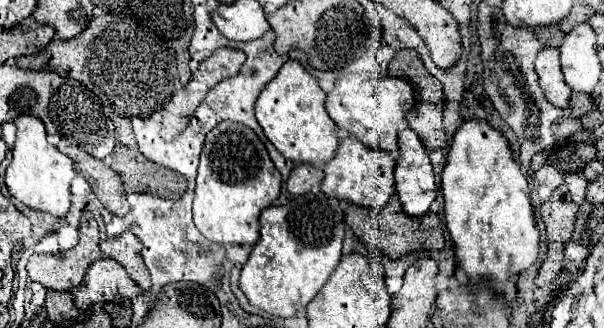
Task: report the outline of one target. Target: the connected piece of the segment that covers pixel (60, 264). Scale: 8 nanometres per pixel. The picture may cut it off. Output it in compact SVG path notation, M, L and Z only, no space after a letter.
M87 210L83 212L81 216L81 226L79 226L79 244L71 250L65 250L65 252L57 252L57 254L33 254L29 258L29 264L27 264L27 272L29 272L29 278L33 282L39 282L43 284L45 288L51 288L51 290L59 290L59 292L65 292L65 290L71 290L75 286L81 284L83 276L85 276L85 270L91 266L91 262L95 262L97 258L101 258L101 250L99 250L99 228L97 228L97 220L93 218L93 214Z

